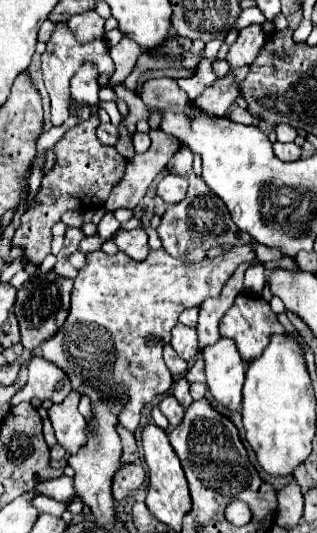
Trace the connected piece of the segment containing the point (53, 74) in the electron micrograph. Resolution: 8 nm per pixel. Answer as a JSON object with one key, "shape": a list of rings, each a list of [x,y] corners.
{"shape":[[[60,22],[52,34],[52,38],[48,40],[46,44],[46,52],[42,54],[42,72],[44,72],[44,84],[46,84],[46,90],[50,94],[50,100],[52,100],[52,126],[60,126],[66,122],[68,118],[68,86],[70,86],[70,80],[72,76],[76,74],[76,70],[80,68],[80,64],[84,60],[92,60],[96,64],[96,70],[98,74],[112,74],[114,72],[114,62],[108,54],[108,46],[104,40],[94,40],[90,44],[80,44],[74,34],[68,30],[66,22]]]}

